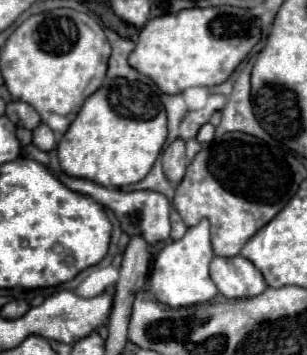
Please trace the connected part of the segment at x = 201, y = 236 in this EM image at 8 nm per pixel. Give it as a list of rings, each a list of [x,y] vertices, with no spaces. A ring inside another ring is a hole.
[[[201,220],[197,226],[187,228],[187,234],[177,240],[167,244],[159,256],[155,258],[153,272],[151,272],[151,294],[171,306],[171,308],[181,308],[181,306],[195,306],[201,302],[209,302],[211,298],[217,296],[217,286],[209,278],[209,264],[213,260],[213,248],[209,240],[209,222]]]

